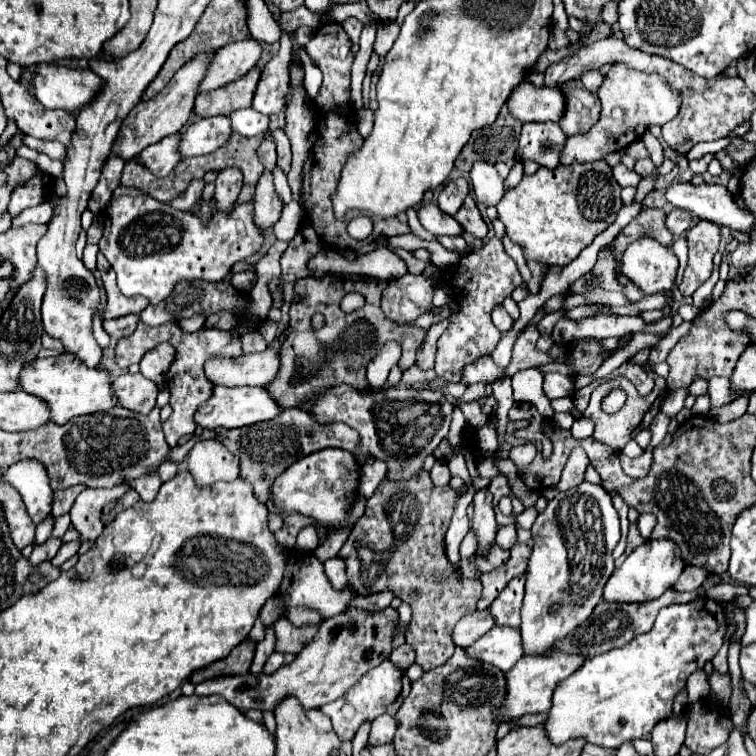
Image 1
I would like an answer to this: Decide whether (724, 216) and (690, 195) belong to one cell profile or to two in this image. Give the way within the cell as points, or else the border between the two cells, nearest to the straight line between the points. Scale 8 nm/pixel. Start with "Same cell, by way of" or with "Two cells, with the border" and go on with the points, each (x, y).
Same cell, by way of (707, 209)

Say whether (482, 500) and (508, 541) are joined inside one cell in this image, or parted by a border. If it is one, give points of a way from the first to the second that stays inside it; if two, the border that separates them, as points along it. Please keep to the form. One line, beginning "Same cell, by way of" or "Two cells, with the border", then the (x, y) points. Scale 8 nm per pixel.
Two cells, with the border (495, 543), (496, 532), (499, 525)

